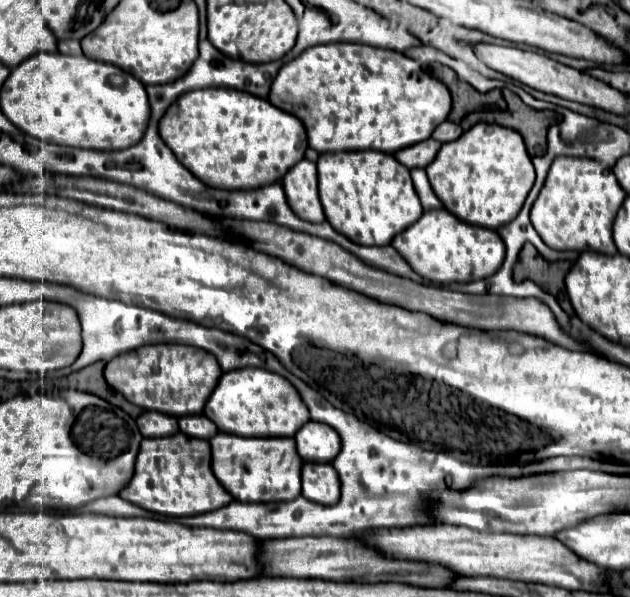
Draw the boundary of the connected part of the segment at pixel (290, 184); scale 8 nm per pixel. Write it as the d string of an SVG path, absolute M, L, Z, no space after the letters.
M307 158L295 164L283 178L283 188L287 194L287 202L291 204L291 210L313 224L319 224L325 220L319 192L317 192L317 166L309 162Z

